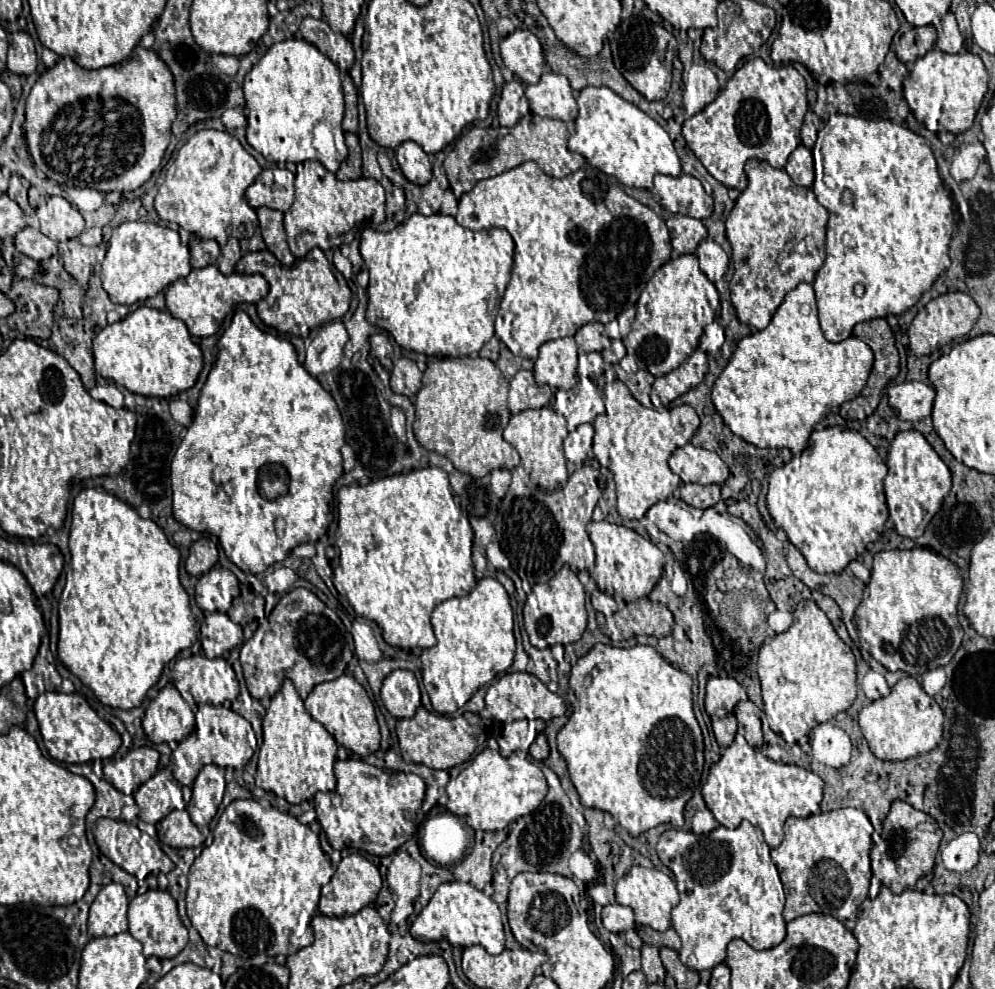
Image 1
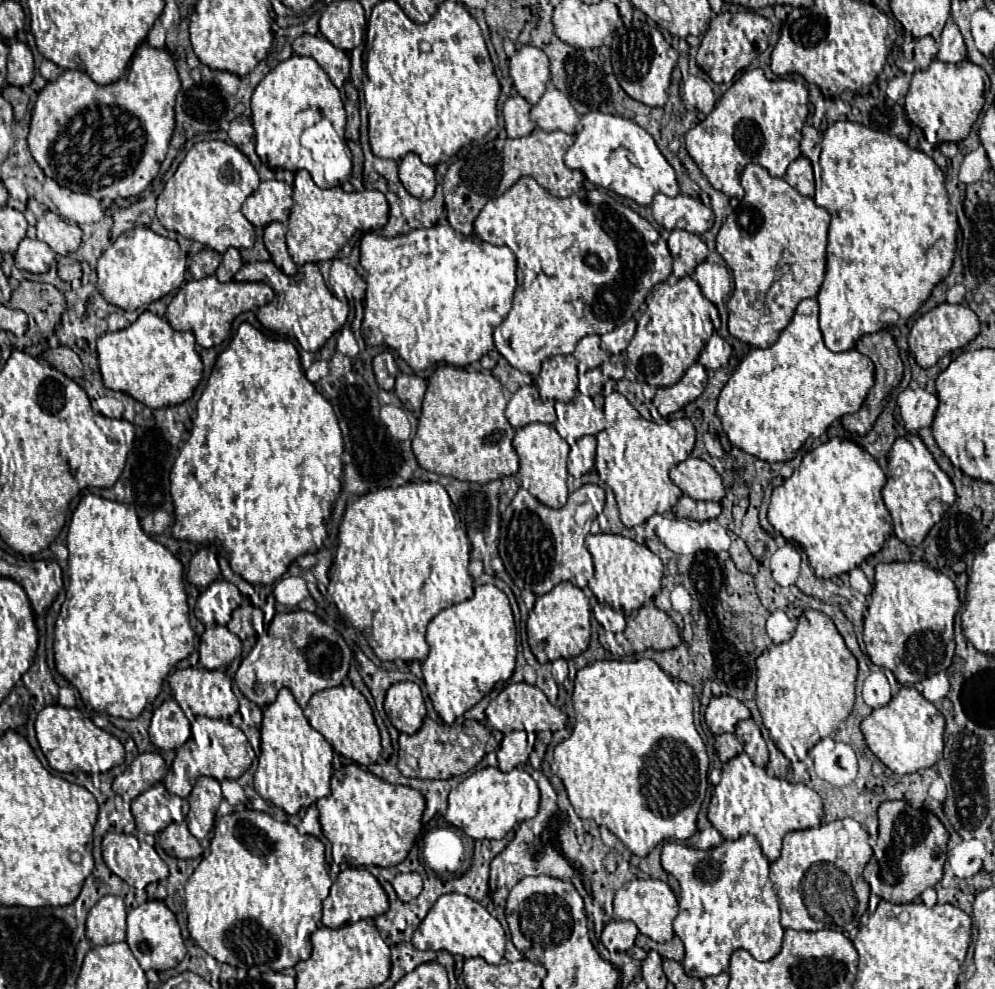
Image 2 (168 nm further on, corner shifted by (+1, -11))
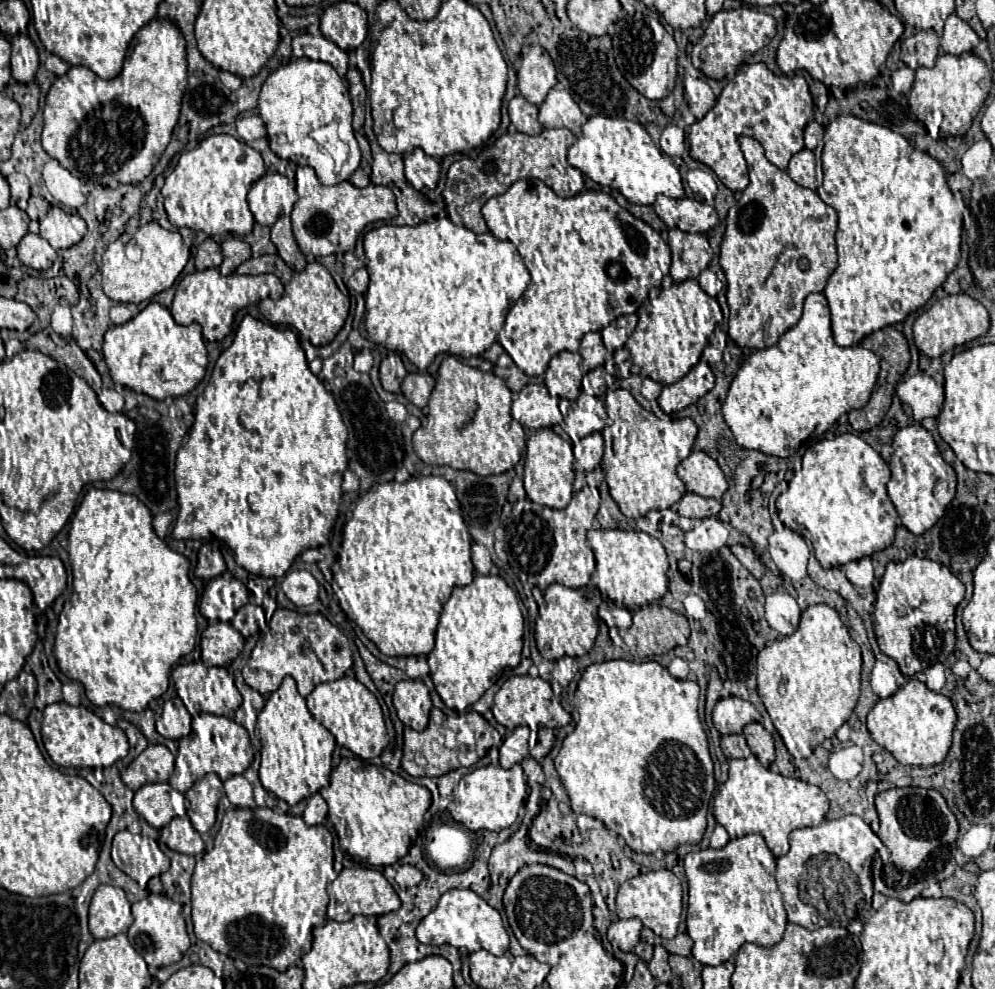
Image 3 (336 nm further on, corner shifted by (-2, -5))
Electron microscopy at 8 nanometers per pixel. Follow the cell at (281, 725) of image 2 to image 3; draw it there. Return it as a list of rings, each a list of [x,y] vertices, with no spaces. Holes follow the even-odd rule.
[[[287,676],[279,690],[273,692],[265,702],[257,718],[257,736],[261,740],[259,778],[267,792],[273,792],[289,806],[295,806],[299,800],[317,794],[329,784],[335,738],[311,716],[291,676]]]

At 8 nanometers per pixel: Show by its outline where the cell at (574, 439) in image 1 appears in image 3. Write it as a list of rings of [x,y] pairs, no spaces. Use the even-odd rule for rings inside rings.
[[[601,432],[597,434],[589,434],[585,438],[581,438],[579,442],[572,443],[574,454],[574,469],[575,471],[589,472],[593,470],[603,456],[603,436]]]

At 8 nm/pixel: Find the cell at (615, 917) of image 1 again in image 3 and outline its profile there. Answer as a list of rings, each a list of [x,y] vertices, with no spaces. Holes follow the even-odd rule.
[[[629,918],[629,920],[617,920],[609,926],[607,938],[613,944],[613,948],[619,948],[623,952],[631,952],[633,946],[639,942],[641,936],[641,920]]]

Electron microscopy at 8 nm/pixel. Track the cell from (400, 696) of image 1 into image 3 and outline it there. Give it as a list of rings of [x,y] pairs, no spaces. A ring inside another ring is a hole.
[[[401,680],[395,684],[393,692],[393,706],[397,710],[399,720],[421,732],[427,726],[429,710],[431,710],[431,698],[425,682],[421,680]]]

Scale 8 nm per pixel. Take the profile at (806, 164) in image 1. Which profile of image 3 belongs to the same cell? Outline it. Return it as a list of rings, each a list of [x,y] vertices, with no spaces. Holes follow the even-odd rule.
[[[803,148],[801,152],[797,152],[789,166],[787,166],[787,174],[791,176],[793,182],[797,182],[799,186],[817,190],[817,180],[815,180],[815,156],[811,150]]]

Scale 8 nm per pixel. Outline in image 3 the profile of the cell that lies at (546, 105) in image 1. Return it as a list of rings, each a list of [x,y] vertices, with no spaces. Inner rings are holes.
[[[551,88],[539,106],[539,122],[545,128],[569,128],[575,136],[581,136],[583,114],[567,90]]]

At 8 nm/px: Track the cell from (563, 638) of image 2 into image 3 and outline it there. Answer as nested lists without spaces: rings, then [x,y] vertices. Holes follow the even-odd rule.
[[[551,584],[543,594],[543,604],[539,606],[539,616],[535,620],[535,640],[541,656],[545,660],[557,660],[561,656],[583,656],[591,650],[597,628],[597,608],[601,604],[601,594],[595,586],[567,588],[563,584]]]

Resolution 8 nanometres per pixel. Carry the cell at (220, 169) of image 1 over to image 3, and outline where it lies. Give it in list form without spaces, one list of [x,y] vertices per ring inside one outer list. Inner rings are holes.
[[[213,134],[201,140],[197,148],[179,156],[175,170],[167,176],[161,190],[169,222],[177,228],[187,226],[209,236],[221,236],[225,232],[237,236],[251,234],[255,218],[247,204],[247,190],[263,174],[261,154],[245,142],[239,142],[229,134]]]

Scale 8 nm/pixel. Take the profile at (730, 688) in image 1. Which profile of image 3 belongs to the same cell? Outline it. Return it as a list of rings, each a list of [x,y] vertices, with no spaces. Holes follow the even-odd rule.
[[[737,696],[721,698],[713,708],[713,724],[721,734],[741,734],[745,724],[759,720],[761,714],[757,712],[757,708]]]

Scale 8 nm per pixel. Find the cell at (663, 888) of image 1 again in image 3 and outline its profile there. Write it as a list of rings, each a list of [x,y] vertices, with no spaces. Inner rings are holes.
[[[669,870],[645,872],[631,880],[625,880],[617,892],[617,916],[639,918],[643,926],[651,928],[661,938],[675,938],[683,912],[683,890],[679,878]]]

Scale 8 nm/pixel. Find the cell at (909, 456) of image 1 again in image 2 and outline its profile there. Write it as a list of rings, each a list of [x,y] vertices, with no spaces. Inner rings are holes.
[[[908,434],[896,438],[892,450],[888,454],[888,482],[882,488],[884,504],[892,516],[894,534],[908,546],[918,546],[930,528],[940,522],[944,512],[954,504],[956,492],[954,484],[946,472],[940,470],[936,460],[932,458],[930,450],[924,446],[920,436]]]

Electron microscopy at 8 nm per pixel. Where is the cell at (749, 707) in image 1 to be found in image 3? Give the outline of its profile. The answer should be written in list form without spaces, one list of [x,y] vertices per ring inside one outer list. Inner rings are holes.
[[[751,722],[749,726],[743,728],[743,736],[745,736],[751,752],[759,758],[759,762],[763,766],[771,766],[771,762],[775,760],[775,748],[773,748],[773,738],[763,728],[763,724]]]

